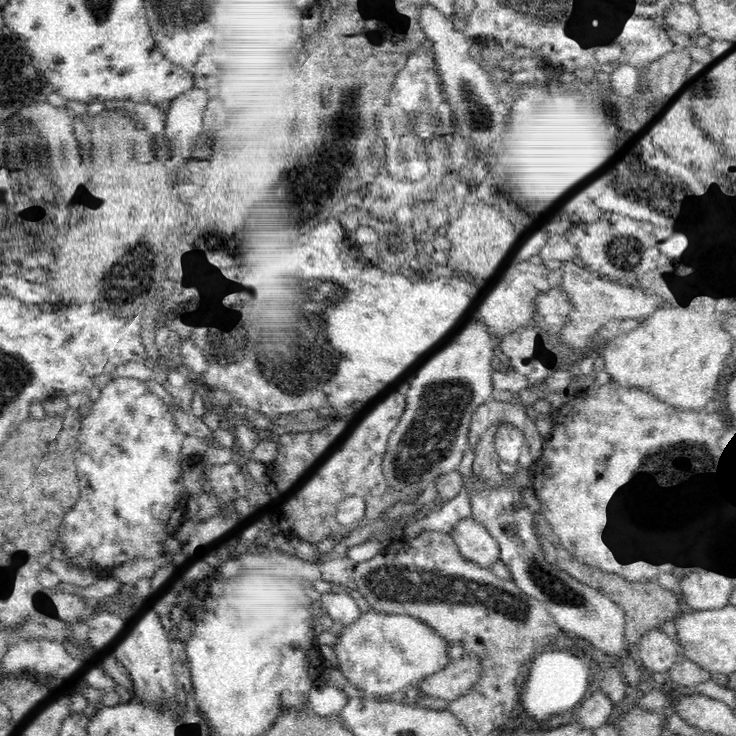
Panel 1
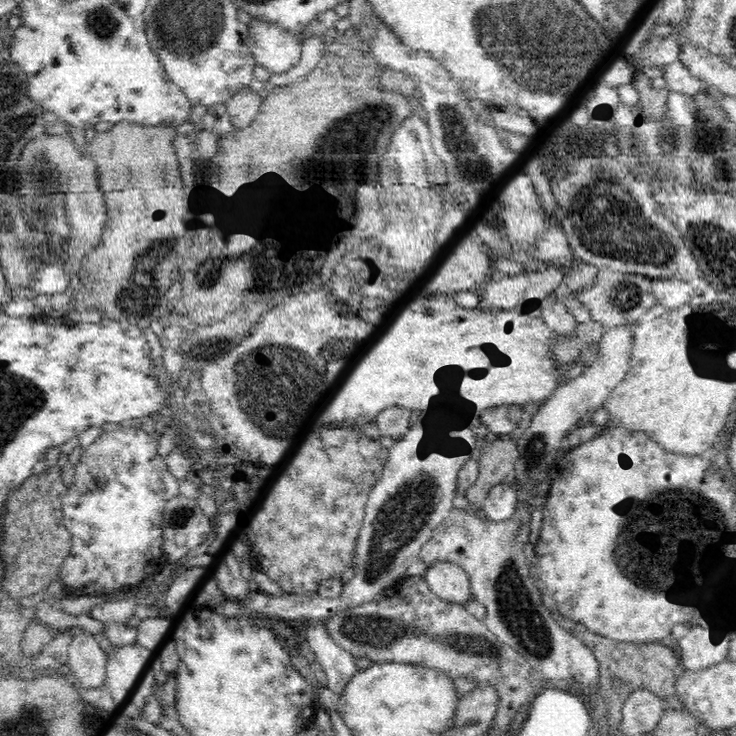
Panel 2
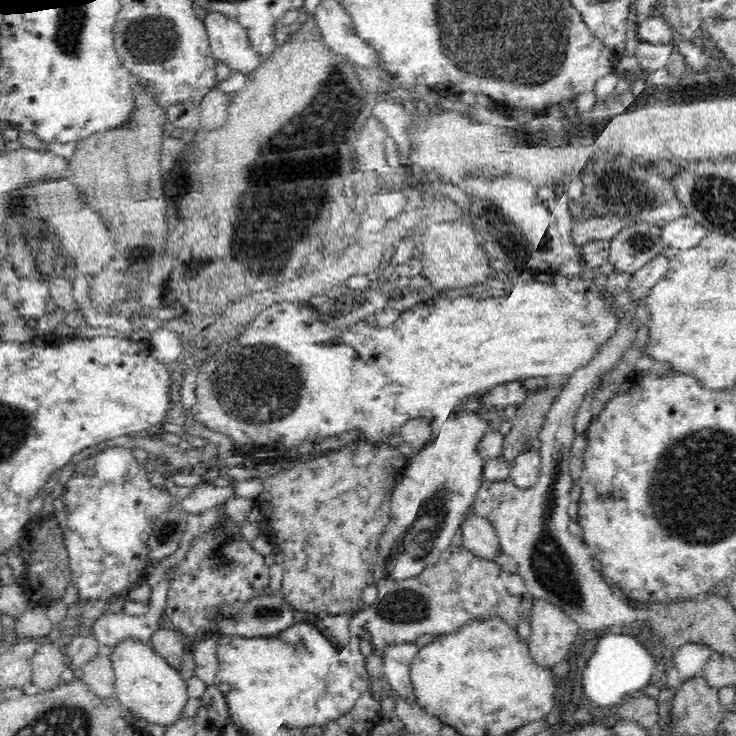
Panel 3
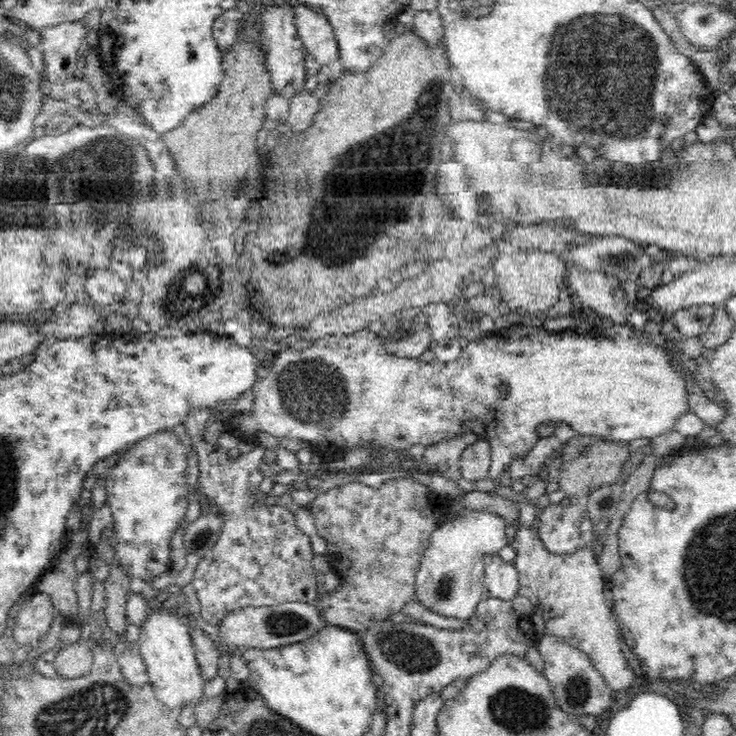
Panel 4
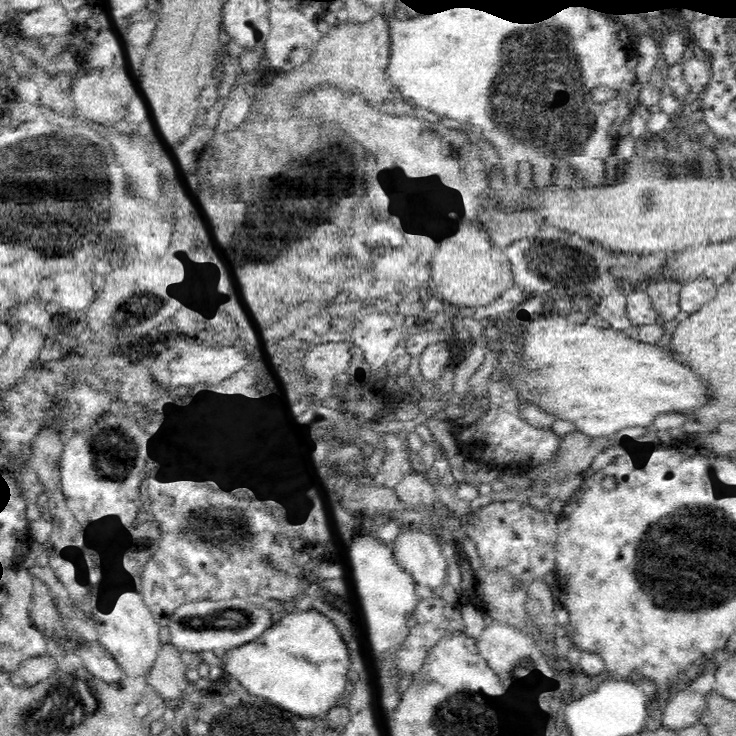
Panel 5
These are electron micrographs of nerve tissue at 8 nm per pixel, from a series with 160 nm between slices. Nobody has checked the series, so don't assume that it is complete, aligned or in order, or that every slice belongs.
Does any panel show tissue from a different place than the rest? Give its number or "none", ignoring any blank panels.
none

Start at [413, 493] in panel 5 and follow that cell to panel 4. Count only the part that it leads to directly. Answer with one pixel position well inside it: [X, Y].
[475, 463]

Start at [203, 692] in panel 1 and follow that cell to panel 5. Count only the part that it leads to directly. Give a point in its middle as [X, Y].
[301, 664]

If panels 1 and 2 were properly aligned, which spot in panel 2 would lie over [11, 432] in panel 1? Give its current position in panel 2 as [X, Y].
[13, 457]

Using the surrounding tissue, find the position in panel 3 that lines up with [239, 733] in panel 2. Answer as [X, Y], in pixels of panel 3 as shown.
[296, 722]

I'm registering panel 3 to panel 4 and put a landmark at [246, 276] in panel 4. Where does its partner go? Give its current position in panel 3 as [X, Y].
[170, 275]

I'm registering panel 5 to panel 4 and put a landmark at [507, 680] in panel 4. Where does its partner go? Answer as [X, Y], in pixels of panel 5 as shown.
[446, 682]

